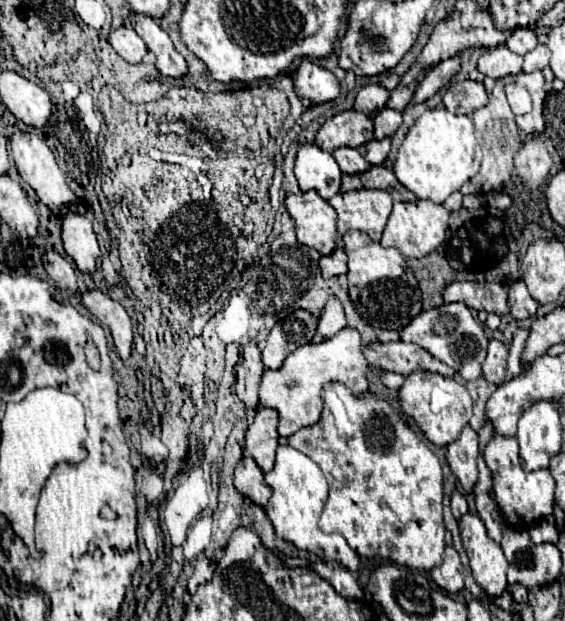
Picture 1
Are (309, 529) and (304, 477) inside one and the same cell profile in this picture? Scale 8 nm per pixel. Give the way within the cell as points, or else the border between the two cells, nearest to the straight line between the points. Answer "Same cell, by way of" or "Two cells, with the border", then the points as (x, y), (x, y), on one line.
Same cell, by way of (304, 503)

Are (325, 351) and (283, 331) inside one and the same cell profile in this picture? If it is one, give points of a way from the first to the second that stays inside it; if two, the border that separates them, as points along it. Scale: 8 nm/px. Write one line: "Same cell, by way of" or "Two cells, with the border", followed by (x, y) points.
Two cells, with the border (265, 369), (277, 370), (294, 350), (297, 350), (300, 346), (312, 343)

